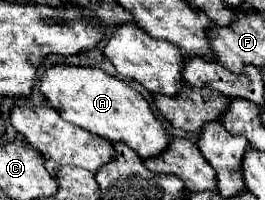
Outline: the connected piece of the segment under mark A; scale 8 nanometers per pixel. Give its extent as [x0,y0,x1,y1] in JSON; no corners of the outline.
[42,66,170,160]

